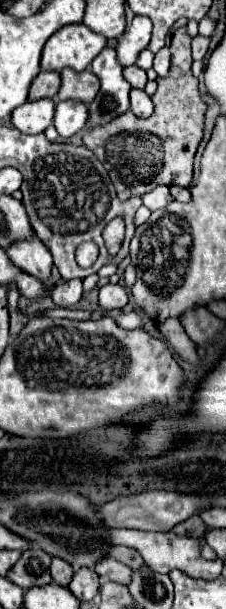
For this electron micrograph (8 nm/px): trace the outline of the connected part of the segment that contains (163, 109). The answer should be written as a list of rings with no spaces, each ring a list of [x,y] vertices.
[[[185,27],[173,33],[169,51],[171,67],[165,77],[157,77],[157,91],[153,95],[155,111],[151,117],[139,119],[127,111],[105,127],[87,127],[83,135],[83,145],[103,163],[121,201],[127,201],[131,195],[143,195],[155,185],[189,187],[193,177],[193,157],[203,139],[207,105],[201,101],[197,79],[191,73],[191,37]]]

